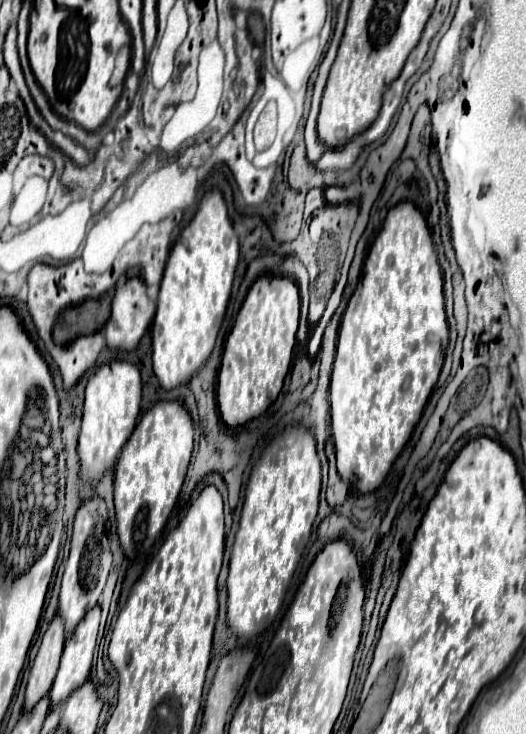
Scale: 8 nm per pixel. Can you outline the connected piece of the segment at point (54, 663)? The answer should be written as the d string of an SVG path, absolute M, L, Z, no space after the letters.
M55 615L55 619L51 621L39 653L35 657L35 663L31 667L31 677L27 683L27 691L25 691L25 709L31 711L39 699L43 699L53 685L53 679L57 675L57 667L59 667L59 659L65 647L65 631L63 631L63 619L59 615Z

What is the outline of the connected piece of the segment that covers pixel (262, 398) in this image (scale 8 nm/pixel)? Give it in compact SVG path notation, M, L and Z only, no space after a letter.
M261 277L249 289L227 337L217 379L217 405L227 427L241 427L263 415L283 389L299 327L299 289L287 277Z

